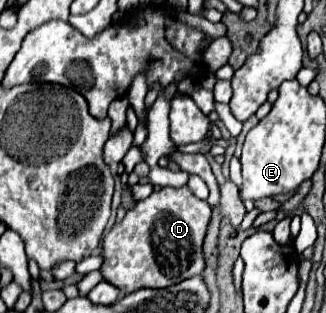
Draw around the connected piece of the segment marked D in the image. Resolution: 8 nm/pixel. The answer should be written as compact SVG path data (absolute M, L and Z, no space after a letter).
M163 187L139 201L125 219L105 235L103 239L103 279L127 293L141 287L163 289L205 269L203 261L203 237L211 217L207 201L195 197L187 187Z

